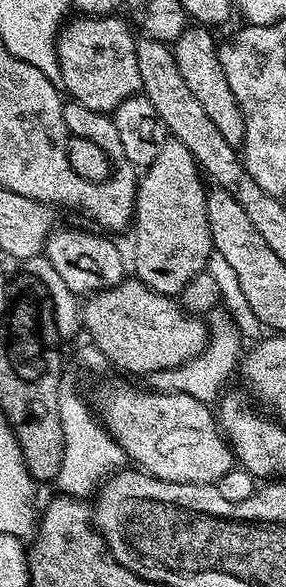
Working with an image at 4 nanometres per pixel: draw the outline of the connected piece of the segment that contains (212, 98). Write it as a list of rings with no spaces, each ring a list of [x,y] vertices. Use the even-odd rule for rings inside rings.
[[[206,26],[187,27],[180,39],[172,45],[174,61],[188,90],[192,90],[196,102],[200,102],[201,108],[208,113],[208,118],[212,118],[216,130],[220,130],[220,135],[224,137],[224,142],[241,146],[244,142],[244,114],[232,94],[232,86],[228,86],[228,78],[224,78],[218,57],[218,44],[210,32],[213,31]]]

